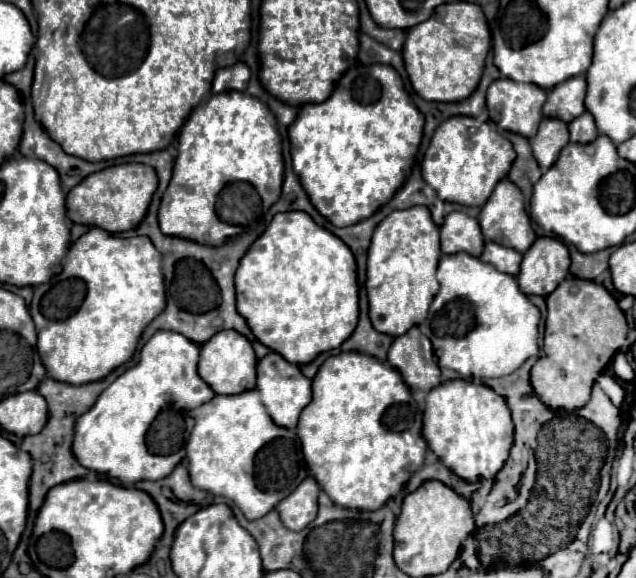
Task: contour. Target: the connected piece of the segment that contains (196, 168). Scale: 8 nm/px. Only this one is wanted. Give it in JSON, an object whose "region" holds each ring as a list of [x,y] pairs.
{"region":[[[242,91],[208,97],[184,123],[172,179],[162,195],[158,211],[162,233],[210,247],[228,243],[240,233],[240,227],[220,221],[214,205],[216,195],[232,181],[246,181],[254,185],[264,209],[270,209],[280,199],[284,181],[282,141],[276,129],[276,117],[268,105]]]}

